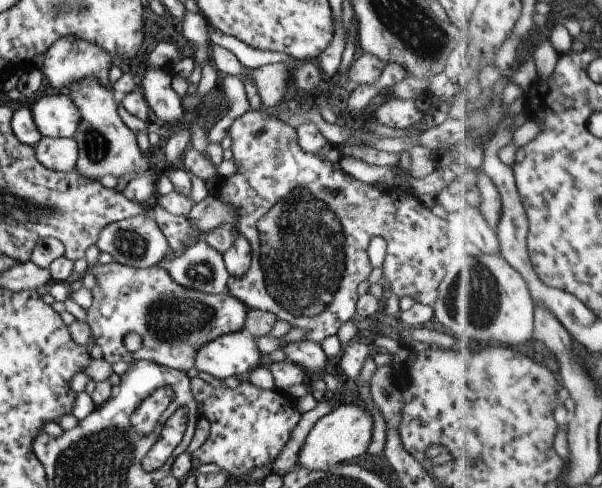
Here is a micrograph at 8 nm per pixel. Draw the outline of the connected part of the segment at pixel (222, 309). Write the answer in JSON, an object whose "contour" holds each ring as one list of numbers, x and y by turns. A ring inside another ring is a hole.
{"contour":[[118,262,111,264,97,263,90,266,88,272,96,277,96,286,92,288,92,304,86,309,86,323,91,329,91,341,100,347,103,358,110,364,125,362,128,365,148,360,159,366,187,372,195,367,197,353,208,343,220,336,241,331,247,316,247,307,228,292,208,295,195,289,188,289,177,284,170,274,160,265,138,269],[136,334,141,340,141,348,136,351,126,349,124,338]]}

